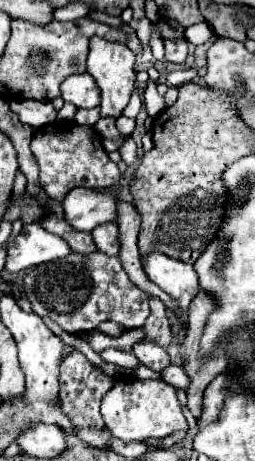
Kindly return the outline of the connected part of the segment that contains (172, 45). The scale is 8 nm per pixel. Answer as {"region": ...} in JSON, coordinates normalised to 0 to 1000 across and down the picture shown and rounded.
{"region":[[[643,85],[643,102],[651,102],[651,128],[667,137],[714,137],[737,124],[737,89],[729,85]]]}

